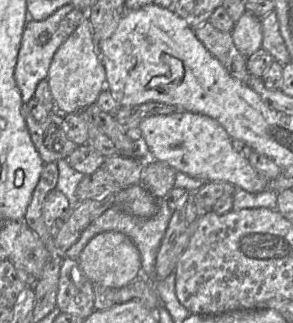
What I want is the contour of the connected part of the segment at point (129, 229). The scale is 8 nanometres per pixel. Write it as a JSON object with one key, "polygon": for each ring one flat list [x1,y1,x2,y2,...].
{"polygon":[[157,199,159,210,158,213,151,218,141,218,124,212,118,206,112,206,102,215,95,219,80,235,79,239,73,244,63,255,73,260,78,260,80,253,88,244,88,242,103,232,116,231,129,237,138,248,141,256,141,276,152,276,154,278,154,268,157,253,161,242,166,233,170,218,173,211,169,208,165,199]]}

